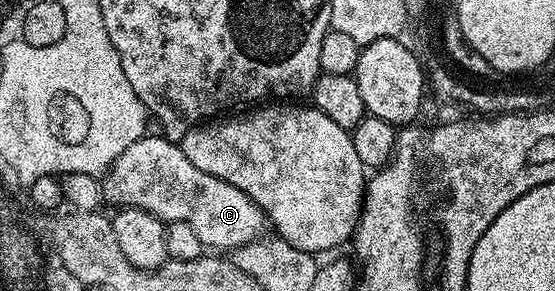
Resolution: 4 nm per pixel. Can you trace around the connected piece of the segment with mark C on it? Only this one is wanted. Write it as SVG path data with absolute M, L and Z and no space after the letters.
M146 134L138 142L126 146L126 150L122 150L122 154L118 154L118 158L109 166L108 171L103 173L104 200L108 204L110 202L112 206L146 210L168 224L186 222L186 226L190 226L194 234L198 234L198 238L208 250L235 250L265 235L264 211L245 192L214 174L206 174L206 170L198 170L198 166L194 166L194 162L186 158L179 143L166 140L163 135L155 135Z

